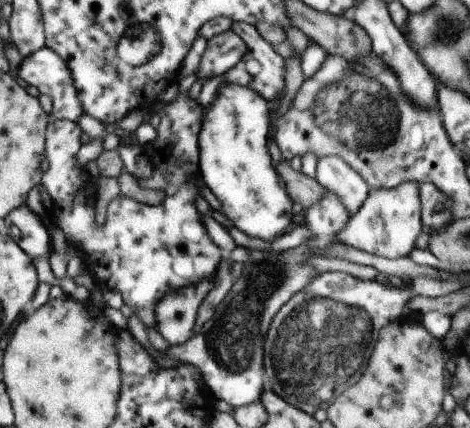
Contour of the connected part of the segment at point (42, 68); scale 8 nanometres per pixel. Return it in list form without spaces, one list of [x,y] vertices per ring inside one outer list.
[[[44,46],[23,59],[18,68],[18,76],[27,86],[35,86],[40,94],[47,94],[51,98],[51,112],[53,112],[54,119],[70,120],[77,123],[77,120],[83,116],[83,106],[77,98],[77,89],[73,78],[71,78],[71,70],[67,68],[65,61],[61,60],[61,57],[50,48]]]

